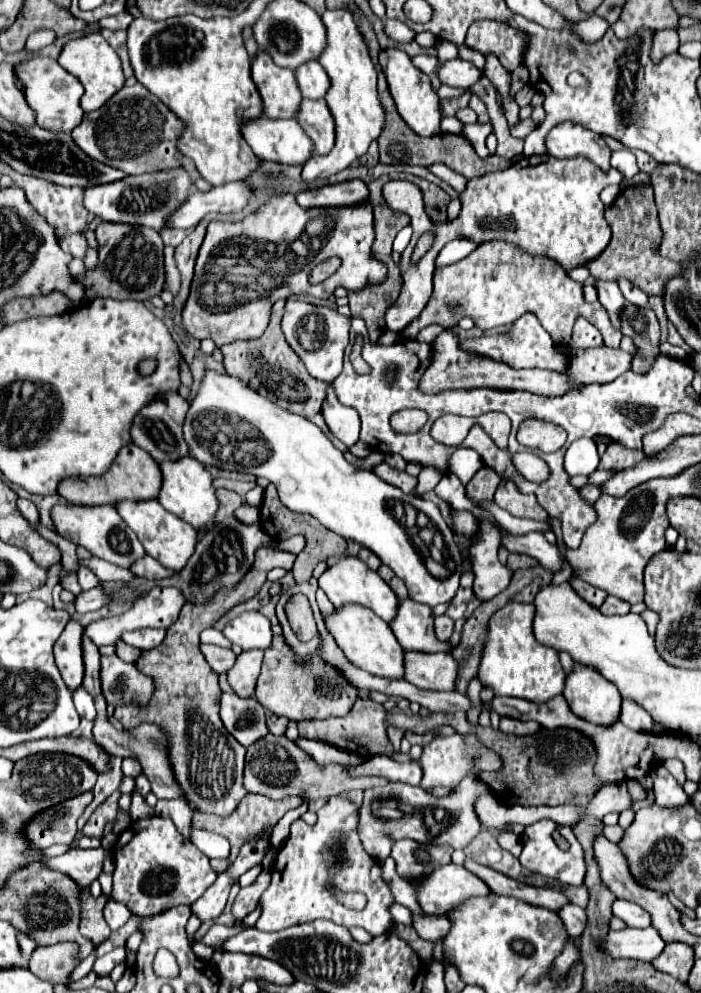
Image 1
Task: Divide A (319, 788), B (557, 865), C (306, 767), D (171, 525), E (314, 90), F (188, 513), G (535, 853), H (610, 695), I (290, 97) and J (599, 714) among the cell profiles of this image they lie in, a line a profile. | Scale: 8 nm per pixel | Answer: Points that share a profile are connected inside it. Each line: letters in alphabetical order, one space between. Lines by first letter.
A C
B G
D
E
F
H J
I

